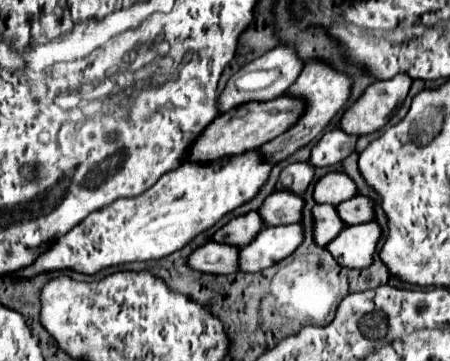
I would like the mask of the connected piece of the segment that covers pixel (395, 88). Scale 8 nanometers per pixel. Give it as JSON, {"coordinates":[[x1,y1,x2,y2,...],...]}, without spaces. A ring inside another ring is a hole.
{"coordinates":[[396,75,390,81,368,85,360,99,344,111,338,127,356,137,380,131,404,103,410,83,412,79,408,75]]}

